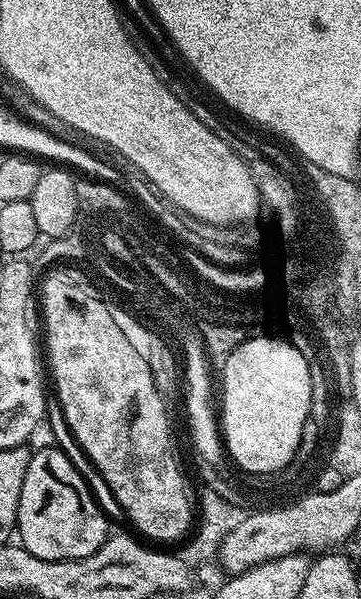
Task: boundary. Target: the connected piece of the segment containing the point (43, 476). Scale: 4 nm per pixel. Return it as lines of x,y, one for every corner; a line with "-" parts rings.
52,447
52,449
42,449
31,456
28,471
24,475
24,487
20,487
20,503
18,504
16,533
17,536
22,536
20,538
22,547
40,560
80,560
82,557
92,555
106,541
108,536
106,524
108,524
106,514
94,501
94,496
84,483
84,479
62,450

